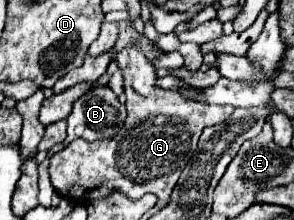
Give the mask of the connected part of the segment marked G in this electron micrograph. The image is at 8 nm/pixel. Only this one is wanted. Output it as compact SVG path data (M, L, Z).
M136 44L116 52L114 60L124 74L128 118L118 136L112 140L86 142L78 138L62 150L54 152L50 156L52 186L64 198L70 198L76 204L104 198L112 192L112 188L122 190L132 200L152 192L160 198L160 202L168 202L182 168L196 150L202 128L226 122L234 108L188 100L176 90L158 88L154 66L146 60L144 54L138 52Z

